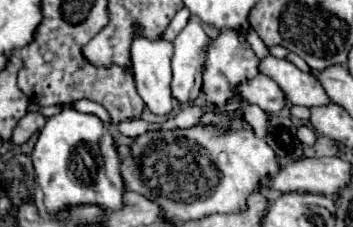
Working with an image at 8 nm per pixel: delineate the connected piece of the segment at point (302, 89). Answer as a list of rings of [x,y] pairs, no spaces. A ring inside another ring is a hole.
[[[266,57],[260,61],[260,73],[272,77],[280,89],[286,93],[288,101],[294,105],[304,105],[304,107],[316,107],[316,105],[330,105],[332,99],[312,77],[310,73],[300,71],[294,63],[286,59],[276,59],[276,57]]]

